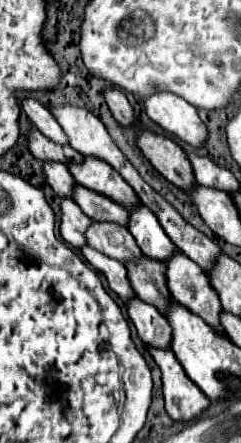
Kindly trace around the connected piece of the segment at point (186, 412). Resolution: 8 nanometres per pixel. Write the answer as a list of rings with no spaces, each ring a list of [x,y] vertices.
[[[149,349],[151,357],[159,365],[163,373],[163,395],[165,395],[165,409],[173,421],[193,421],[199,417],[199,411],[209,407],[209,399],[193,381],[189,381],[187,373],[181,369],[173,351],[163,349]]]

